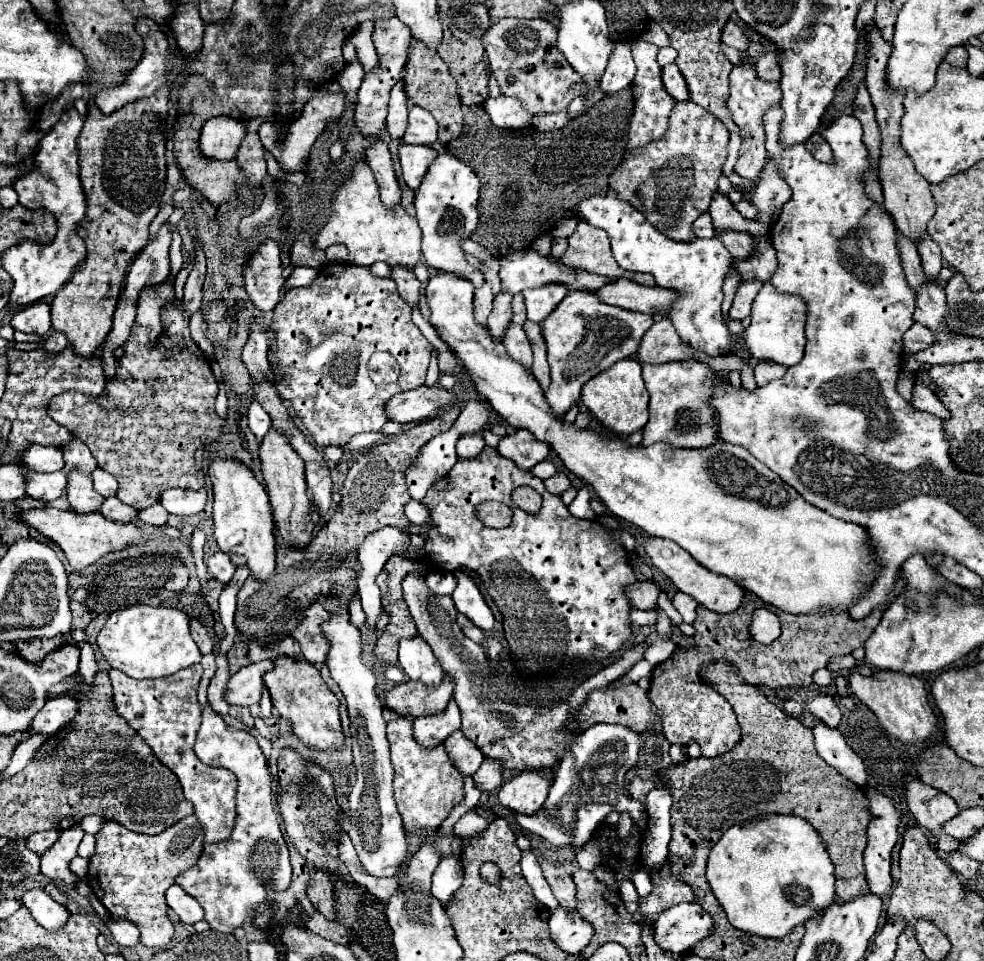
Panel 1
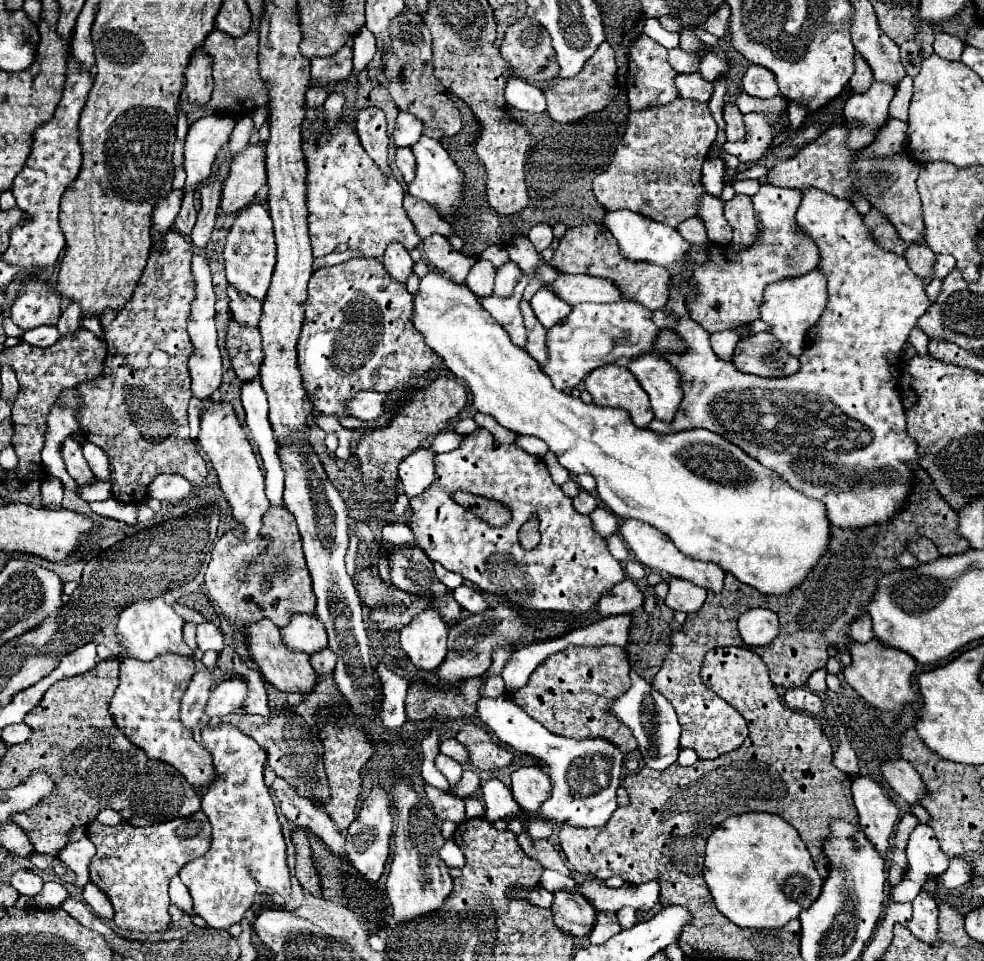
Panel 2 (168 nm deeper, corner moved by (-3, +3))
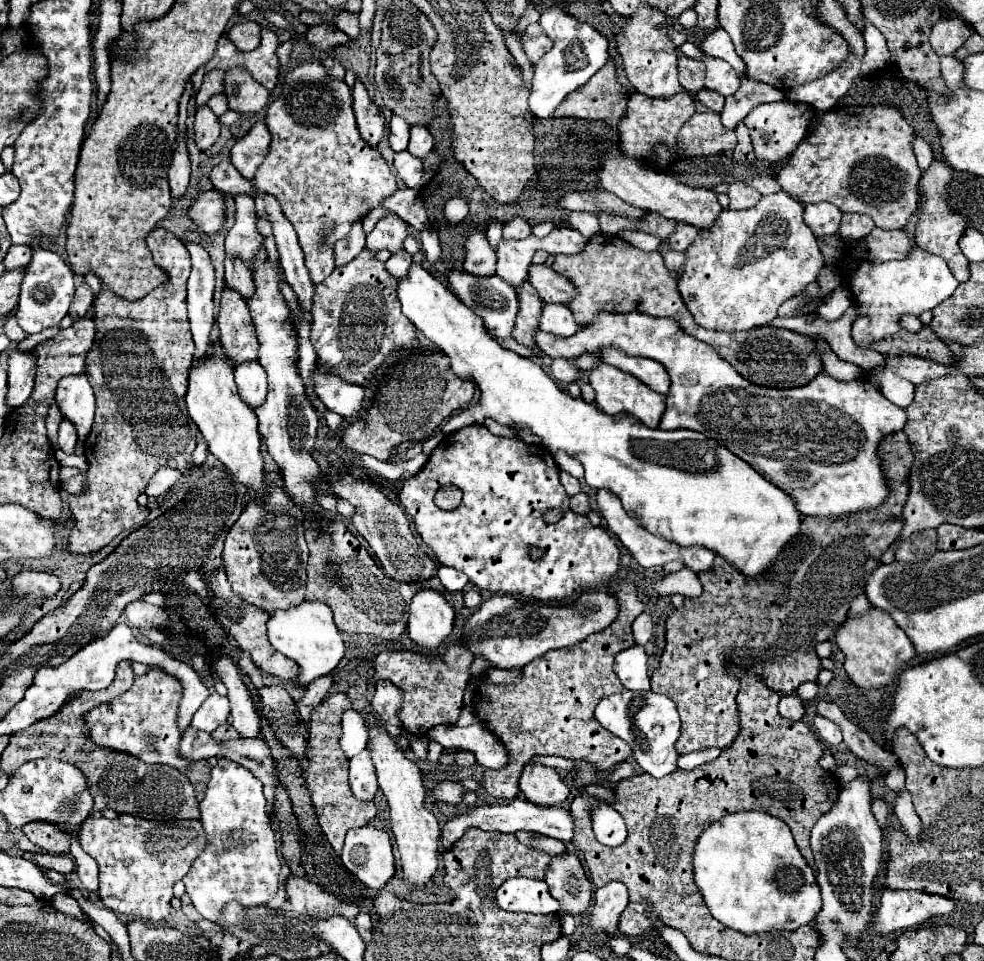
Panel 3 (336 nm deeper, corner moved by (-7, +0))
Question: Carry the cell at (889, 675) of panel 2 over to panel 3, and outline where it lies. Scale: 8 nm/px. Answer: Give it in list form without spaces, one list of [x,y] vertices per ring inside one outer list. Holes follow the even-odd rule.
[[[871,608],[861,618],[847,620],[837,630],[835,642],[841,648],[841,652],[845,652],[843,666],[847,676],[851,678],[853,684],[865,690],[889,686],[893,680],[897,680],[899,672],[903,672],[915,656],[915,648],[907,638],[907,634],[899,626],[895,626],[893,618],[887,612],[875,610],[875,608]]]

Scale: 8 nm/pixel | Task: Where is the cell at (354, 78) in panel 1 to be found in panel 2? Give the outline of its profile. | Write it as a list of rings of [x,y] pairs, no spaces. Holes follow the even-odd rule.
[[[361,27],[359,33],[355,35],[355,43],[353,43],[353,71],[355,73],[361,73],[367,63],[373,59],[377,51],[377,45],[375,45],[375,35],[371,35],[371,31],[367,31],[367,27]]]

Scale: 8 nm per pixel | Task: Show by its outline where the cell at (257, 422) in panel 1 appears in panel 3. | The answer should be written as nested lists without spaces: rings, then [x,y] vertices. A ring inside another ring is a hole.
[[[245,362],[239,368],[235,366],[235,382],[239,388],[239,396],[251,410],[263,406],[269,386],[267,386],[267,374],[261,368],[261,364]]]

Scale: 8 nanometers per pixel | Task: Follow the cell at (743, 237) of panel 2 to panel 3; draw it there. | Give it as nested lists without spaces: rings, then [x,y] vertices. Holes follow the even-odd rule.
[[[733,182],[733,184],[729,186],[727,196],[729,196],[729,200],[731,200],[731,204],[729,204],[731,210],[751,208],[751,206],[755,206],[755,204],[759,202],[759,198],[761,198],[761,194],[759,194],[757,190],[745,186],[743,182]]]

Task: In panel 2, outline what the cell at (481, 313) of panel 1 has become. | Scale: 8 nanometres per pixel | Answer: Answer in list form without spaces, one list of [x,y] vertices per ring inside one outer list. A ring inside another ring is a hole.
[[[477,259],[475,267],[471,267],[471,273],[467,275],[465,285],[477,297],[485,297],[485,295],[493,293],[493,279],[495,279],[495,267],[485,259]]]

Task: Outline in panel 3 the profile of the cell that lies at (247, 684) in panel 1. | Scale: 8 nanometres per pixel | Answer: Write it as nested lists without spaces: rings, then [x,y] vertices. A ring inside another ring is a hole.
[[[215,692],[215,694],[211,694],[211,696],[201,704],[201,708],[195,712],[195,716],[193,716],[193,720],[191,720],[191,726],[197,728],[197,730],[213,732],[217,726],[221,726],[221,724],[227,720],[229,712],[231,712],[229,698]]]

